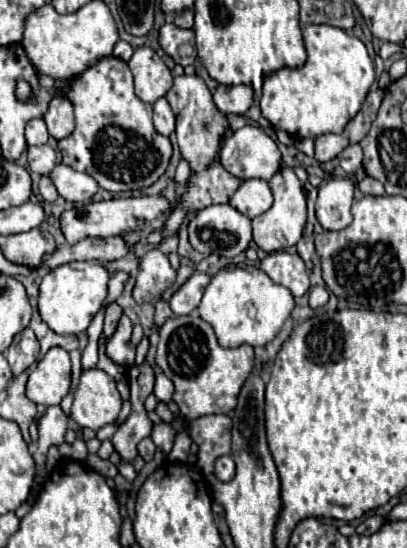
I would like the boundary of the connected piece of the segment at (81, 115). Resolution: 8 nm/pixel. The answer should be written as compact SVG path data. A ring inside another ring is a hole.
M102 58L98 64L90 66L86 72L72 80L58 80L56 86L62 86L62 82L72 82L70 100L74 102L74 116L76 126L70 136L58 140L58 150L62 154L62 164L90 174L104 190L110 192L128 192L128 190L140 190L152 186L168 168L168 160L172 156L172 144L168 138L158 134L152 124L152 104L142 102L134 94L132 84L132 72L128 64L120 58Z

